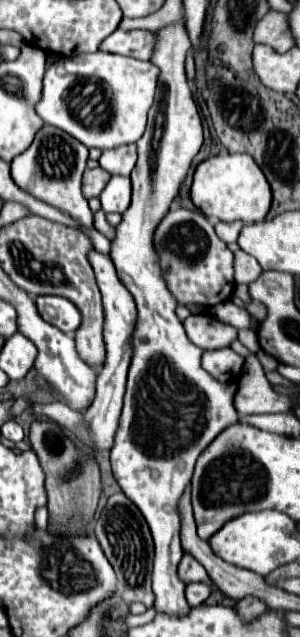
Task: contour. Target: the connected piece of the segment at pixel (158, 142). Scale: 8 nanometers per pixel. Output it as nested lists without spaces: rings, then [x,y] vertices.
[[[183,21],[165,27],[155,35],[157,35],[157,47],[155,47],[155,57],[151,57],[151,61],[161,69],[159,89],[155,95],[155,105],[149,111],[147,129],[143,137],[137,141],[139,161],[131,171],[133,199],[129,209],[123,213],[121,223],[115,227],[115,239],[111,241],[111,253],[109,253],[121,283],[133,295],[137,305],[137,323],[133,331],[133,359],[127,377],[127,393],[125,393],[121,421],[119,421],[119,433],[115,435],[115,445],[111,449],[111,465],[119,487],[139,507],[145,521],[149,523],[155,541],[155,567],[153,567],[155,607],[159,613],[183,615],[187,613],[189,605],[185,601],[185,581],[177,573],[177,565],[183,557],[183,547],[179,539],[181,535],[179,499],[191,483],[197,457],[227,425],[239,421],[239,415],[233,407],[233,395],[237,391],[237,383],[219,383],[201,367],[203,351],[189,341],[183,323],[175,313],[177,301],[167,287],[163,267],[159,265],[159,255],[155,253],[155,241],[153,241],[155,229],[169,213],[169,207],[173,199],[179,195],[179,189],[191,169],[193,157],[199,153],[203,145],[201,117],[191,97],[191,89],[183,67],[185,53],[187,49],[191,49],[191,41],[187,41],[187,31],[183,29]]]

